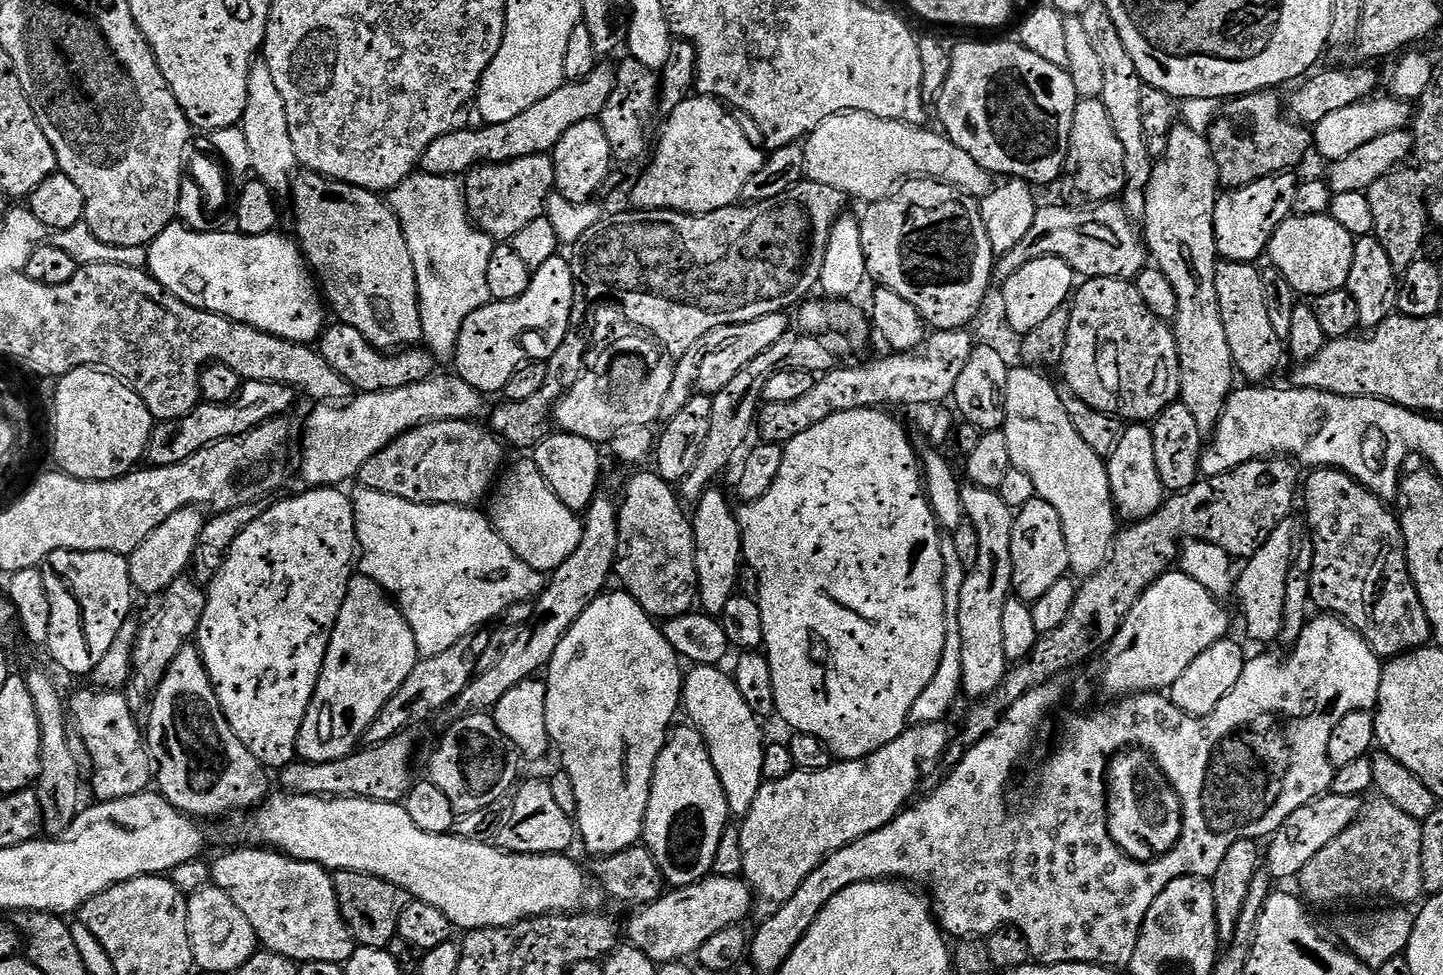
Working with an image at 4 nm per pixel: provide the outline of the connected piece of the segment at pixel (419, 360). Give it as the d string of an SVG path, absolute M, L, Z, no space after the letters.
M332 322L321 332L318 341L318 350L334 370L346 382L350 382L357 393L381 392L387 388L398 386L410 386L414 382L427 380L437 371L437 361L431 352L420 346L413 346L389 354L387 351L378 349L369 342L354 326L346 326L339 322Z

